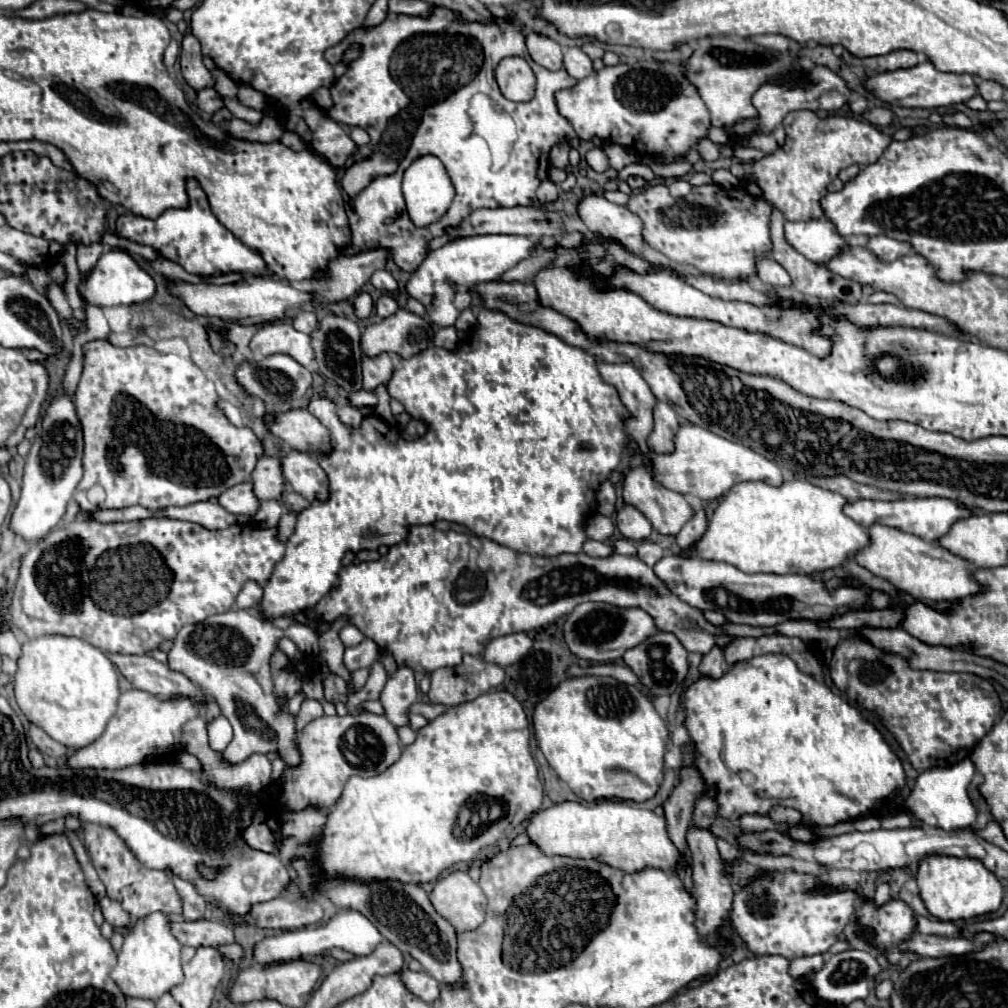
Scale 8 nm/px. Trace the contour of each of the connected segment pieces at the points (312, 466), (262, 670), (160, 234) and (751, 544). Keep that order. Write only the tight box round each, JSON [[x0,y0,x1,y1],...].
[[283,451,329,501],[169,609,301,767],[117,181,265,275],[685,479,871,573]]

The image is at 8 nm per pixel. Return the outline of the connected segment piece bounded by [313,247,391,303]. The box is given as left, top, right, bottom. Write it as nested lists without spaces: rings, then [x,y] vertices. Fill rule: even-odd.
[[[365,249],[357,255],[341,255],[329,263],[329,275],[325,279],[313,279],[313,293],[325,297],[329,303],[343,301],[355,295],[365,281],[379,269],[385,269],[389,259],[389,249]]]

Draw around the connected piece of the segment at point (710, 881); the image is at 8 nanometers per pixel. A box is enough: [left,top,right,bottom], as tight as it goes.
[687,825,733,941]

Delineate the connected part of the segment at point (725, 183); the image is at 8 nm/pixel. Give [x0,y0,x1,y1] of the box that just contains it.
[711,169,739,187]

